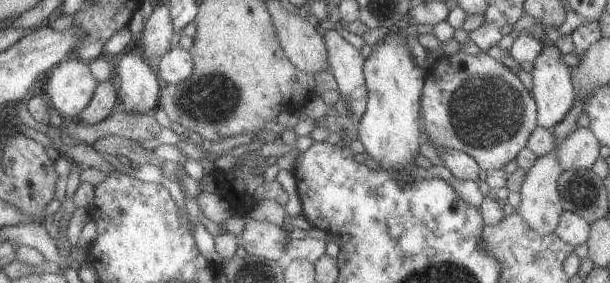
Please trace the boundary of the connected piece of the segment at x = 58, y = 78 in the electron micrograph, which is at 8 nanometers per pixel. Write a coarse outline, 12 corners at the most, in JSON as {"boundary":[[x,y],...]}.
{"boundary":[[78,55],[41,87],[63,120],[78,120],[99,86]]}

